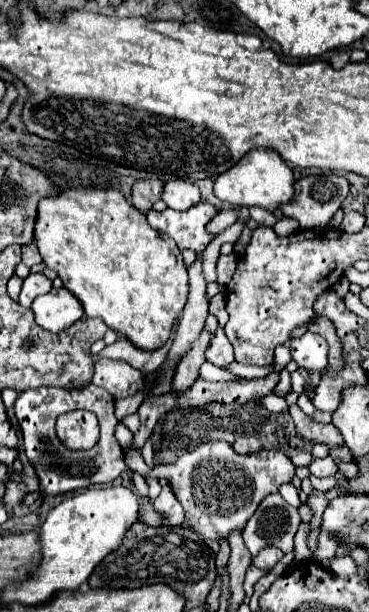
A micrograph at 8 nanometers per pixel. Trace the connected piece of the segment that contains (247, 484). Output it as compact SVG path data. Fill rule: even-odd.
M215 441L185 453L171 465L157 465L151 475L171 483L177 499L185 509L185 523L195 529L195 533L205 535L207 539L219 539L227 537L233 529L243 529L257 505L267 495L277 493L281 483L293 479L295 465L285 453L275 449L237 455L229 443ZM283 477L287 481L283 481Z

